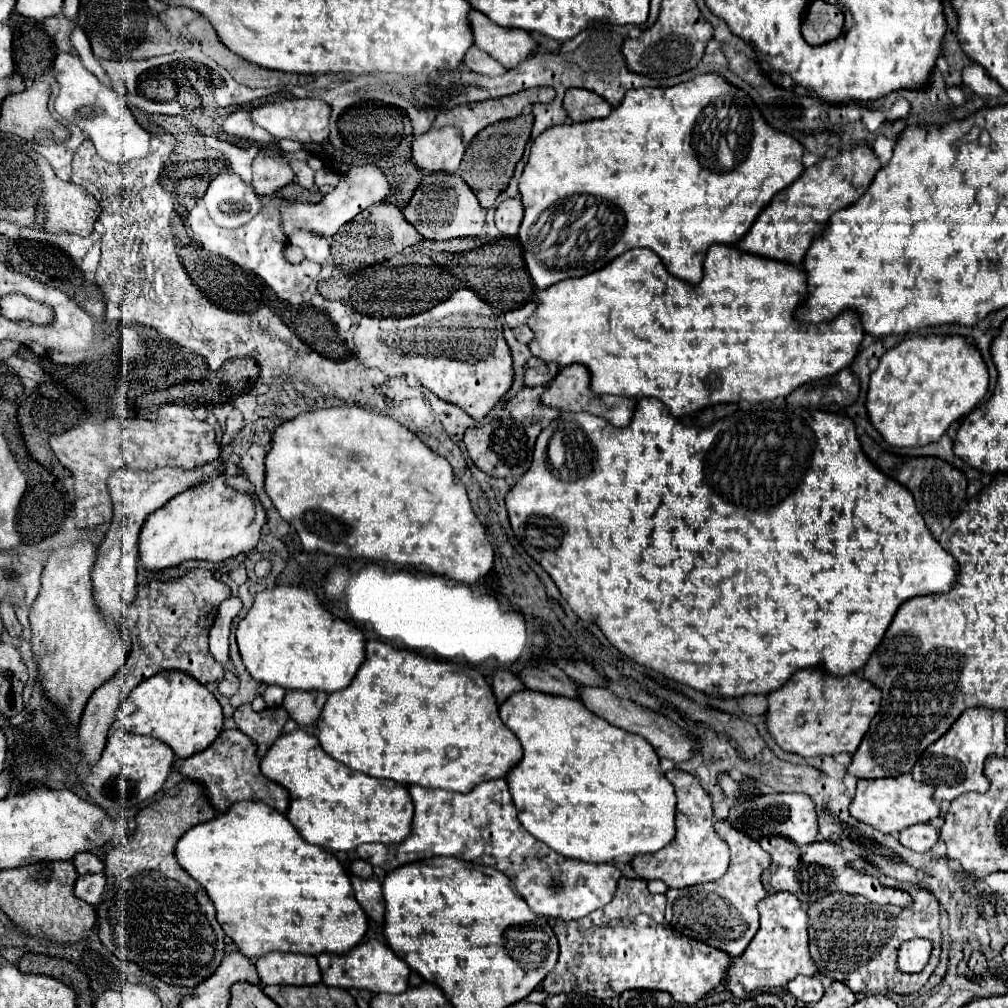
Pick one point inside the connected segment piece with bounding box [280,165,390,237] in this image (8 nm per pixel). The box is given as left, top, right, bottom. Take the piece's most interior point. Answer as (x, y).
(363, 186)

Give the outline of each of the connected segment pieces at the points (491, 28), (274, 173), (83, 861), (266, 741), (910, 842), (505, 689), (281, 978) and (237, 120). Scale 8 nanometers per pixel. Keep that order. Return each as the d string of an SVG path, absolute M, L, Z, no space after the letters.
M472 9L468 15L474 45L496 57L506 69L516 67L520 59L526 59L536 43L526 31L508 31L506 27L496 27L484 13Z
M258 153L252 163L252 187L258 195L274 195L294 179L294 171L288 161L276 153Z
M78 853L74 859L72 859L72 863L76 865L76 871L80 873L80 875L88 875L88 873L100 873L102 869L104 869L104 865L102 865L102 861L94 855L94 853Z
M242 705L234 711L234 721L240 731L258 743L256 755L262 759L270 745L280 737L284 723L288 721L288 713L284 707L264 709L262 713L256 713L250 705Z
M920 823L920 825L912 825L904 831L900 831L900 843L912 851L928 851L936 845L938 841L938 831L930 825L930 823Z
M498 669L492 677L492 689L494 689L494 695L498 699L498 703L504 703L512 693L518 693L518 691L524 691L526 685L520 681L518 675L514 675L512 671L508 669Z
M264 955L264 959L256 959L256 971L260 977L260 985L314 985L320 983L320 967L316 963L316 957L308 959L308 955Z
M236 111L232 115L228 115L222 123L222 129L228 135L236 135L236 137L243 139L250 139L256 143L274 143L274 137L264 131L262 127L258 127L248 111Z

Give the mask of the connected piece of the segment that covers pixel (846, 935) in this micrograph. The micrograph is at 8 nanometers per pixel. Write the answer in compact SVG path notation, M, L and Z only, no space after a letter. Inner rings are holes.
M906 883L906 891L914 897L912 909L876 907L864 897L844 893L828 895L822 901L810 903L810 955L816 961L820 975L848 985L854 993L880 993L884 989L898 995L918 993L940 963L940 903L936 901L934 893L924 887ZM914 937L930 939L934 943L934 953L928 963L928 973L906 975L896 965L896 953L904 941Z

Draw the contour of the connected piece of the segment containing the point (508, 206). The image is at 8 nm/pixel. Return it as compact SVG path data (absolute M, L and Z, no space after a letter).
M518 197L502 201L498 205L494 217L495 225L501 233L501 237L502 235L509 235L509 237L518 235L522 217L524 217L524 207L522 207L522 201Z

